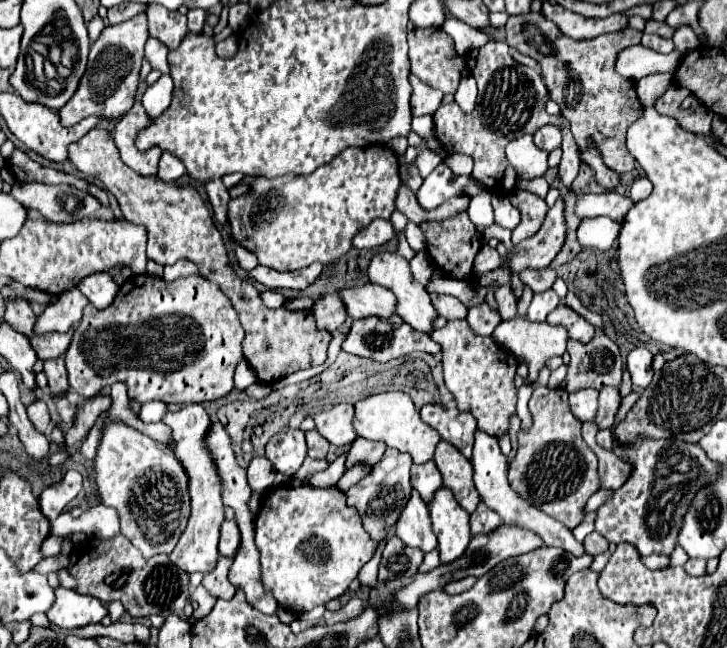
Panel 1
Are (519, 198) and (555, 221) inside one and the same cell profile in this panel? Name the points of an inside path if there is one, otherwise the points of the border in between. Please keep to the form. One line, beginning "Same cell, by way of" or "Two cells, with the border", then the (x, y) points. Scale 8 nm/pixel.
Two cells, with the border (514, 246), (517, 246), (521, 241), (527, 240), (539, 231), (550, 208)

